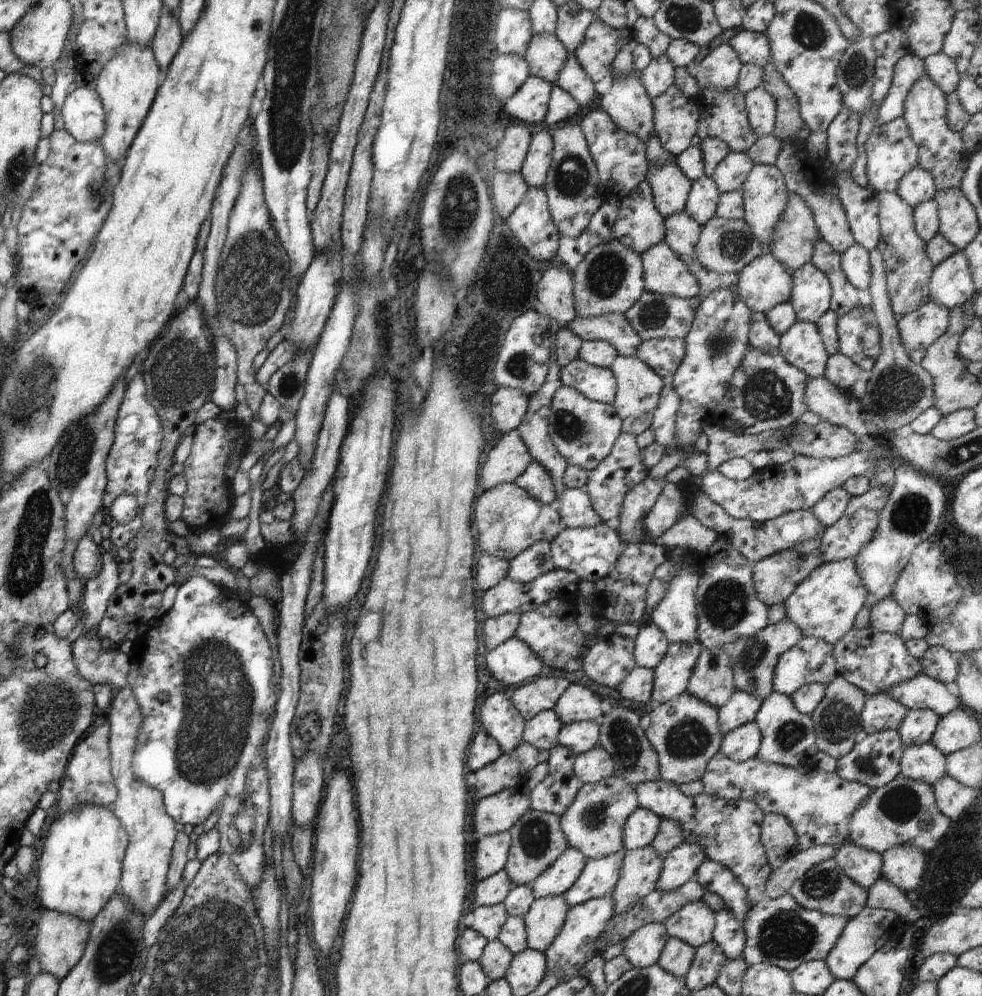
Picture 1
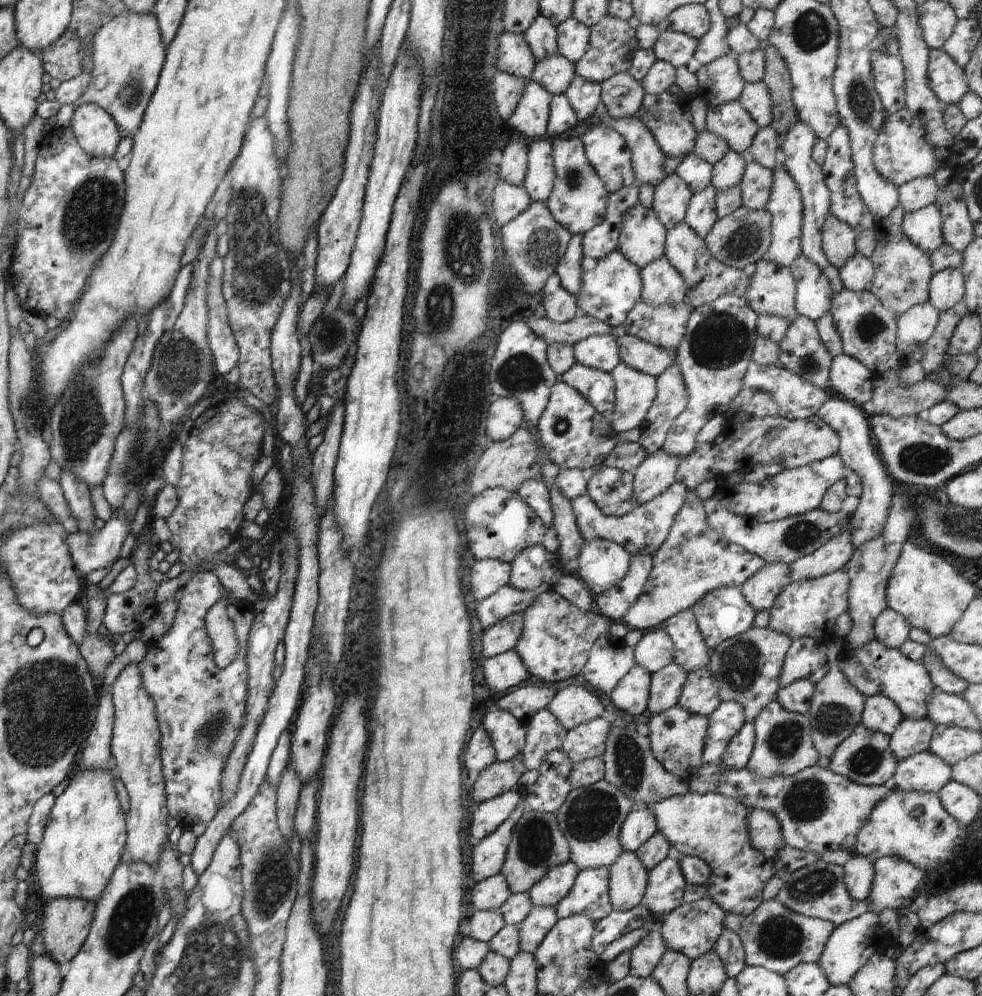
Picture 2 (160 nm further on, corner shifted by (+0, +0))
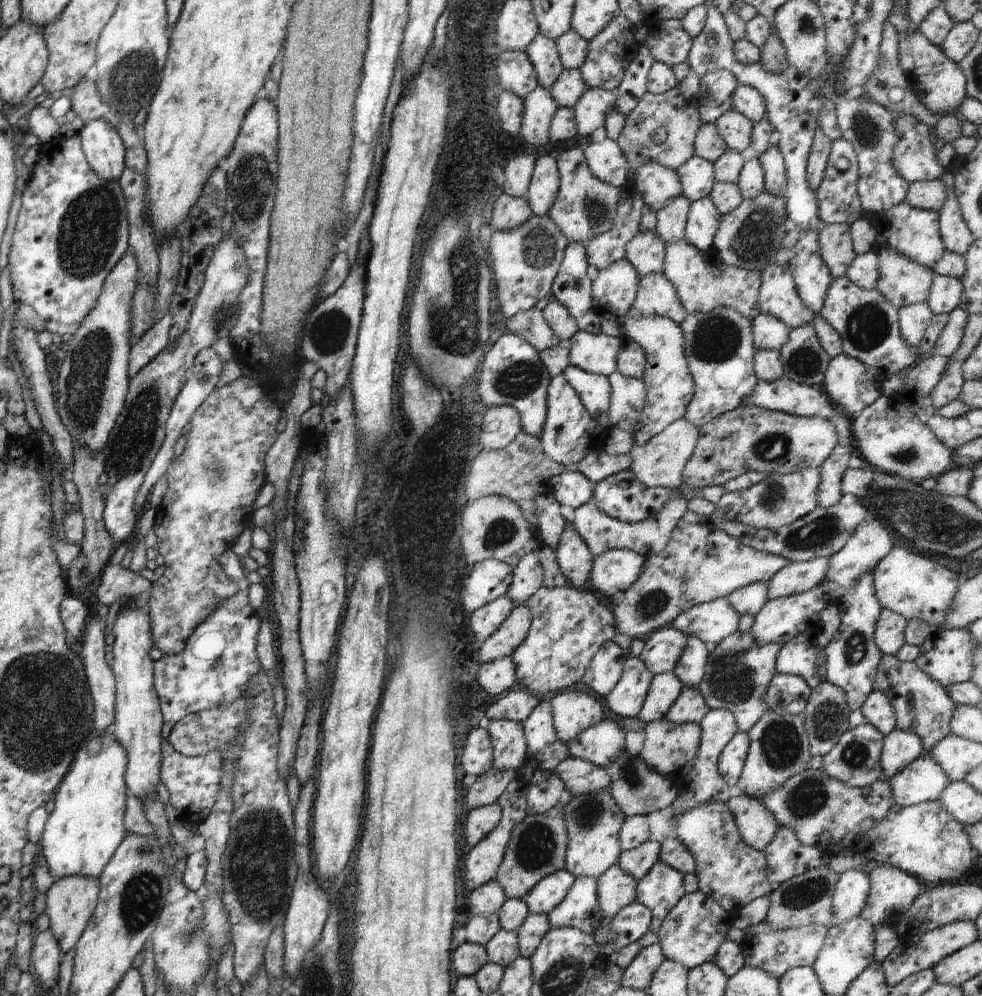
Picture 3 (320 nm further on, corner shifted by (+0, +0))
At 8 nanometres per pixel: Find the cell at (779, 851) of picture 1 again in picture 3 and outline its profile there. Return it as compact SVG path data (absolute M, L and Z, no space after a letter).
M748 795L730 797L725 803L731 810L742 840L753 849L763 851L779 829L775 816L764 803Z

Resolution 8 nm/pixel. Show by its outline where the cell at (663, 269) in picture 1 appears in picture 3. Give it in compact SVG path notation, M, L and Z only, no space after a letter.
M662 274L639 277L635 301L625 318L666 317L680 325L686 315L674 285Z

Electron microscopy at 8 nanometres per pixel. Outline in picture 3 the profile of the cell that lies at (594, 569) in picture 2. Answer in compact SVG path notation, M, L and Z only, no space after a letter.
M614 549L593 557L590 584L604 596L624 592L638 580L645 558L634 551Z

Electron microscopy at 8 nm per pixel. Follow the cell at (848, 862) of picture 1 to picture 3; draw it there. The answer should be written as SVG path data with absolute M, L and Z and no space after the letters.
M849 870L842 873L835 886L831 909L833 918L830 927L860 916L865 907L870 890L869 874L864 871Z

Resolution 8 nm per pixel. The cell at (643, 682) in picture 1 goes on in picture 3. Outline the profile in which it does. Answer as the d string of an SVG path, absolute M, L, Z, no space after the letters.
M628 656L625 660L620 680L605 696L610 710L624 718L638 716L653 674L640 657Z

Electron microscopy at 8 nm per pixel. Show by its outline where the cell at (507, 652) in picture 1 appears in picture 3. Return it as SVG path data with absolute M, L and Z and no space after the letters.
M504 657L482 663L478 670L478 682L492 696L500 696L514 686L514 682L517 682L516 675L516 665L512 657Z

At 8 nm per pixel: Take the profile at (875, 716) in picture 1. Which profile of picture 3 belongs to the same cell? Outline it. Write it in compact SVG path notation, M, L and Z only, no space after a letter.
M874 689L864 701L861 708L868 723L883 735L889 735L895 729L896 715L890 699Z

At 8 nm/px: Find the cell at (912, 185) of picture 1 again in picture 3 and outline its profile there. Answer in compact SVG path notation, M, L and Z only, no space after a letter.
M940 179L909 183L905 201L914 208L940 212L948 196L946 184Z

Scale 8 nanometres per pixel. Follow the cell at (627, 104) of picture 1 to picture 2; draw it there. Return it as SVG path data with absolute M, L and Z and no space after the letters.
M637 114L624 119L612 119L610 127L624 137L631 150L635 184L652 184L656 188L668 174L664 167L665 154L652 133L642 124Z

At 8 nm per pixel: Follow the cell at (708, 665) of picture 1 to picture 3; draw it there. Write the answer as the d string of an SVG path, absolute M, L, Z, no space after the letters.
M683 686L680 696L669 708L669 712L665 714L664 719L674 724L700 724L703 716L706 716L710 709L697 688Z

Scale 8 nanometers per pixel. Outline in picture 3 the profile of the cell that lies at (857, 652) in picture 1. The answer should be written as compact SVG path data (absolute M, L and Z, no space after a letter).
M883 654L873 684L877 691L882 691L890 699L896 715L895 728L914 733L918 736L924 748L924 754L931 754L934 745L952 733L950 723L958 705L952 700L946 688L939 682L937 683L935 680L932 680L921 668L918 668L914 661L905 663L898 660L896 655Z

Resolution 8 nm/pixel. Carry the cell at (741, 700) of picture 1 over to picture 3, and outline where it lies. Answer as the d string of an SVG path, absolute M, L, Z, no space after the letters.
M710 709L700 723L702 728L700 746L696 755L694 766L684 772L686 786L682 786L674 802L668 807L672 817L683 813L687 809L706 803L725 803L730 798L730 787L722 778L718 770L718 761L723 748L730 742L730 739L737 733L734 715L727 710Z

